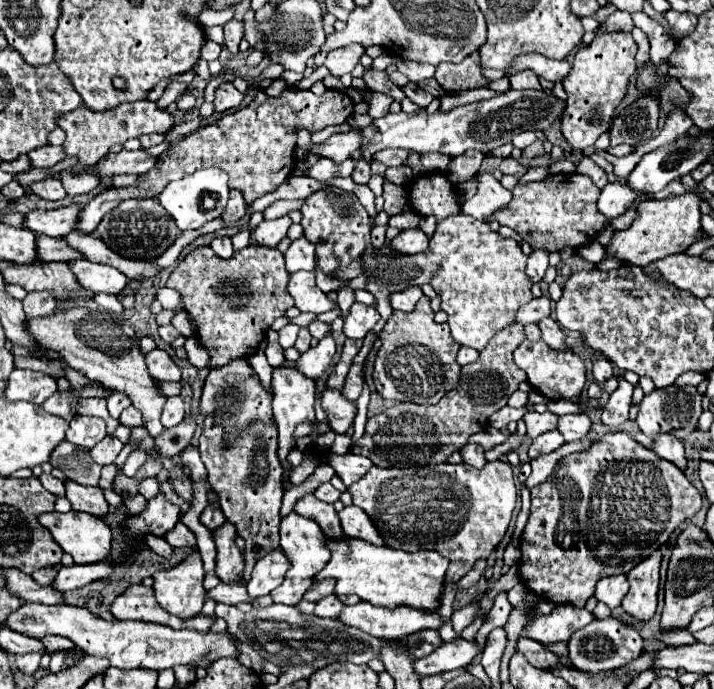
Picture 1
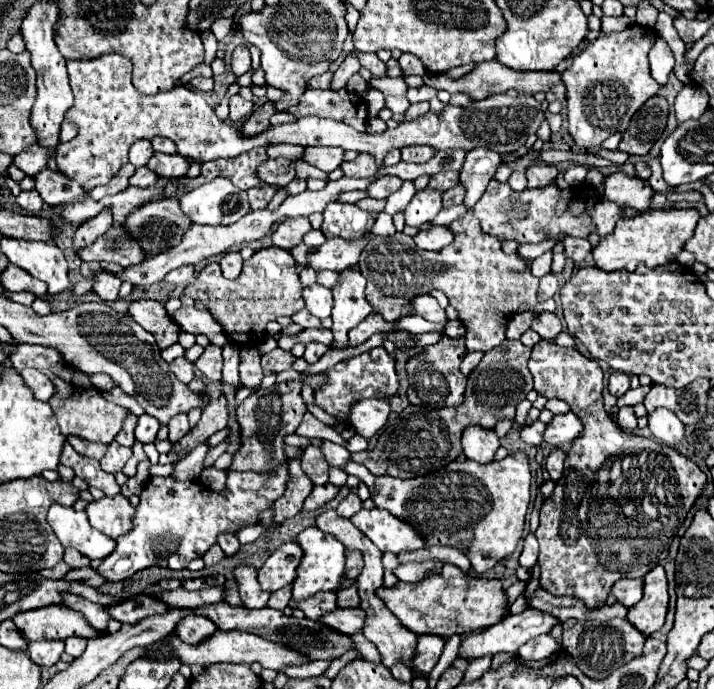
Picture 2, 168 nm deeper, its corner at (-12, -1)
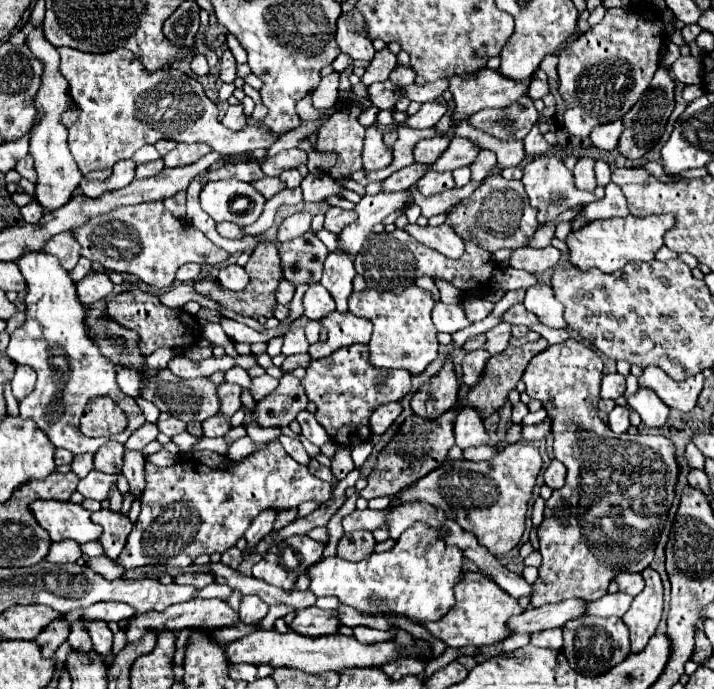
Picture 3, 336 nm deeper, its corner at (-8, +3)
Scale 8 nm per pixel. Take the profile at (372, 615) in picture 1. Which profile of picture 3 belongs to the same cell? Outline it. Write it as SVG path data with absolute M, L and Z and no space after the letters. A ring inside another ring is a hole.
M312 606L296 612L296 618L288 626L302 636L326 636L338 632L340 618L336 610L320 610L318 606Z

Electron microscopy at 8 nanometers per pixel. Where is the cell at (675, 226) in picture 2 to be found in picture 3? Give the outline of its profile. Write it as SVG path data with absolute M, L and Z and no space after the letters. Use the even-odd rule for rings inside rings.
M674 214L594 220L566 238L566 244L570 248L570 262L576 264L580 270L600 268L602 272L610 274L624 268L632 260L652 260L654 254L664 246L664 234L674 228L674 224Z

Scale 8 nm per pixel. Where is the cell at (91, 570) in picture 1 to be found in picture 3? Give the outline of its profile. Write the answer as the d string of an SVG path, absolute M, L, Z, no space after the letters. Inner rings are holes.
M272 440L266 448L256 450L254 454L240 460L232 468L214 470L214 468L208 468L194 460L188 460L184 464L172 464L168 468L160 468L160 466L146 462L144 476L146 476L146 488L142 492L142 512L134 524L134 530L128 536L124 552L112 560L114 564L122 566L124 570L132 570L132 568L146 566L146 564L164 564L170 568L186 568L200 554L212 554L212 552L222 554L226 548L234 546L236 540L244 536L244 532L248 530L252 520L264 508L286 510L292 506L300 506L306 500L326 502L332 494L332 486L328 482L322 482L316 476L312 476L306 466L292 460L284 452L284 448L278 440Z

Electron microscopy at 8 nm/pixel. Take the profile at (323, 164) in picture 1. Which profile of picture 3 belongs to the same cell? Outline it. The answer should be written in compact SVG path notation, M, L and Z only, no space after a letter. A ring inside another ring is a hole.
M368 126L364 150L362 150L362 168L364 170L380 170L392 162L392 152L382 144L382 134L376 126Z

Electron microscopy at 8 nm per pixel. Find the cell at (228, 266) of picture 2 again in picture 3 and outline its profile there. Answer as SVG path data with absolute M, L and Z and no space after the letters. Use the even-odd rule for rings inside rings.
M230 264L220 268L218 272L218 282L230 290L244 290L248 284L248 274L244 272L242 266L238 264Z

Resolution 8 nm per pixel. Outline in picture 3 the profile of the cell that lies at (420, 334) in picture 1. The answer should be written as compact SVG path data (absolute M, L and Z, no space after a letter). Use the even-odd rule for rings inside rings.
M446 358L438 374L434 374L412 396L412 410L422 418L434 418L454 408L458 402L458 376L452 358Z

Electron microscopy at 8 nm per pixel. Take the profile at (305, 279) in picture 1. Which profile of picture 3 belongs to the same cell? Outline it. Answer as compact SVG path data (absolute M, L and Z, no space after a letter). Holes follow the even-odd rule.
M312 284L304 294L304 316L310 320L320 320L336 310L336 304L328 290L320 284Z

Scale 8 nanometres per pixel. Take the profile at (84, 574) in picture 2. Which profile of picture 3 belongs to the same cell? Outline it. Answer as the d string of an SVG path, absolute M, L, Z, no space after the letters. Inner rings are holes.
M100 556L100 558L90 558L86 564L86 568L90 568L92 572L104 576L106 580L116 580L124 574L124 568L116 568L112 564L112 560L108 560L108 556Z

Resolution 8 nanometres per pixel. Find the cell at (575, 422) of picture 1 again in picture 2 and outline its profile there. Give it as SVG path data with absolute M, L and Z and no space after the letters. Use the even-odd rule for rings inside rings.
M568 412L568 414L554 416L548 422L544 432L544 442L548 442L554 448L566 448L566 444L570 444L580 434L582 434L580 420L572 412Z

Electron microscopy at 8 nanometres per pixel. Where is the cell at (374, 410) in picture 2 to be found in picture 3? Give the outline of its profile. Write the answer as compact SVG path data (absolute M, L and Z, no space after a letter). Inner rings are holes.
M392 402L392 404L382 404L382 406L378 406L378 408L370 414L372 434L382 434L382 432L386 432L388 426L398 418L400 412L402 412L400 402Z

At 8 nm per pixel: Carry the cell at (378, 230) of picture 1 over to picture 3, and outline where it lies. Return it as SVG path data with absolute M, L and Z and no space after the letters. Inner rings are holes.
M451 171L446 172L426 172L420 180L418 180L418 190L422 196L434 196L438 192L444 192L450 188L454 188L454 179Z

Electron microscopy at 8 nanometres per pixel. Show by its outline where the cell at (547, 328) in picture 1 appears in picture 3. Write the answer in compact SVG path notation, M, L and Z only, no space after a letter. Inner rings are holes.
M514 304L514 306L504 314L504 322L534 326L534 324L540 324L540 318L536 318L532 312L528 312L528 310L524 308L524 304Z

